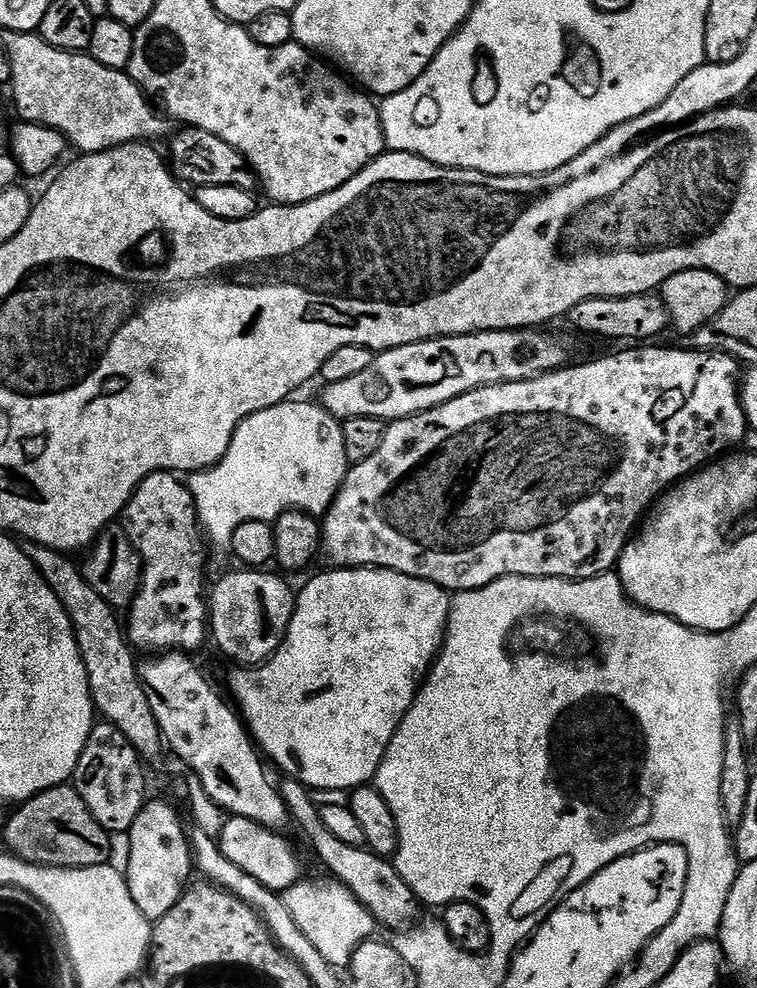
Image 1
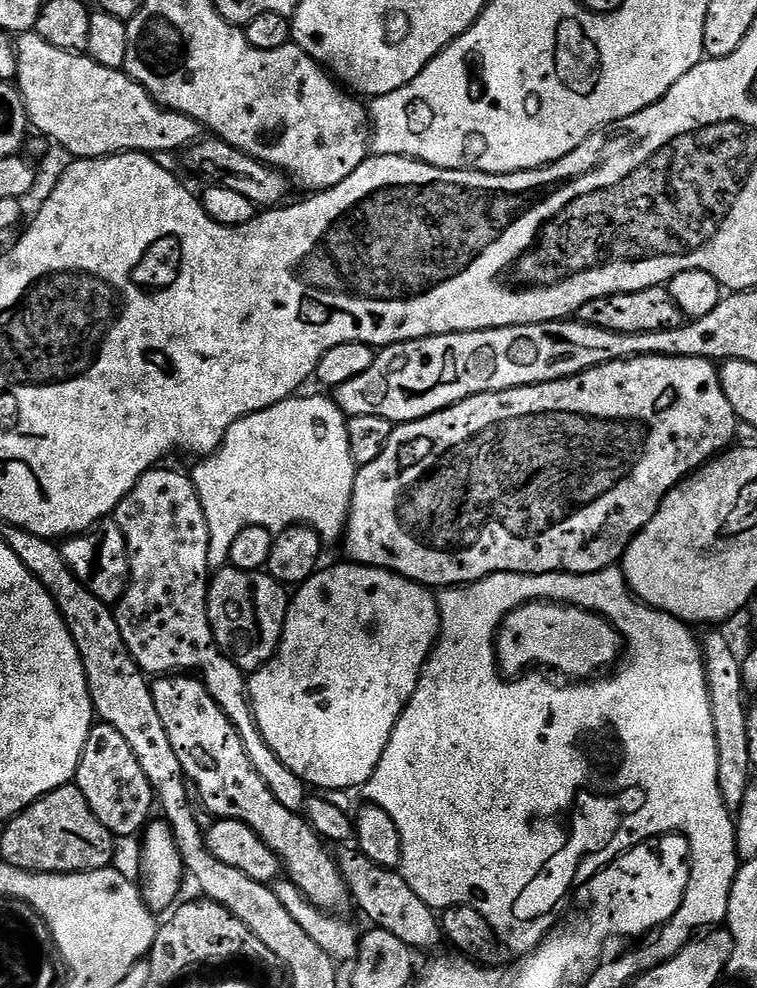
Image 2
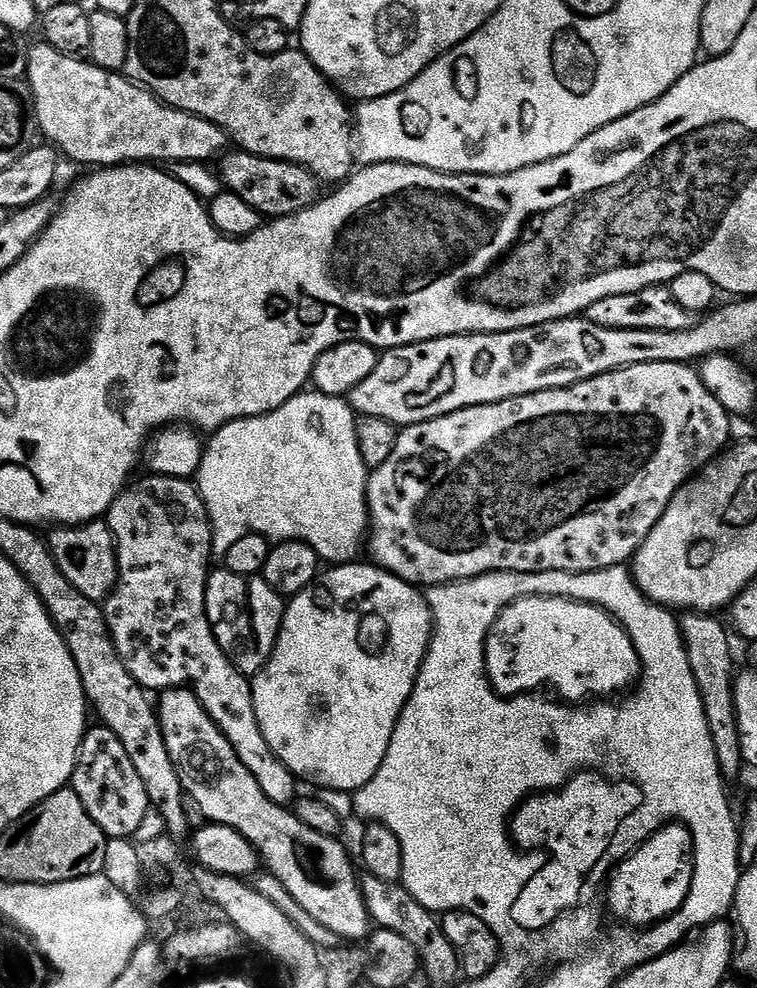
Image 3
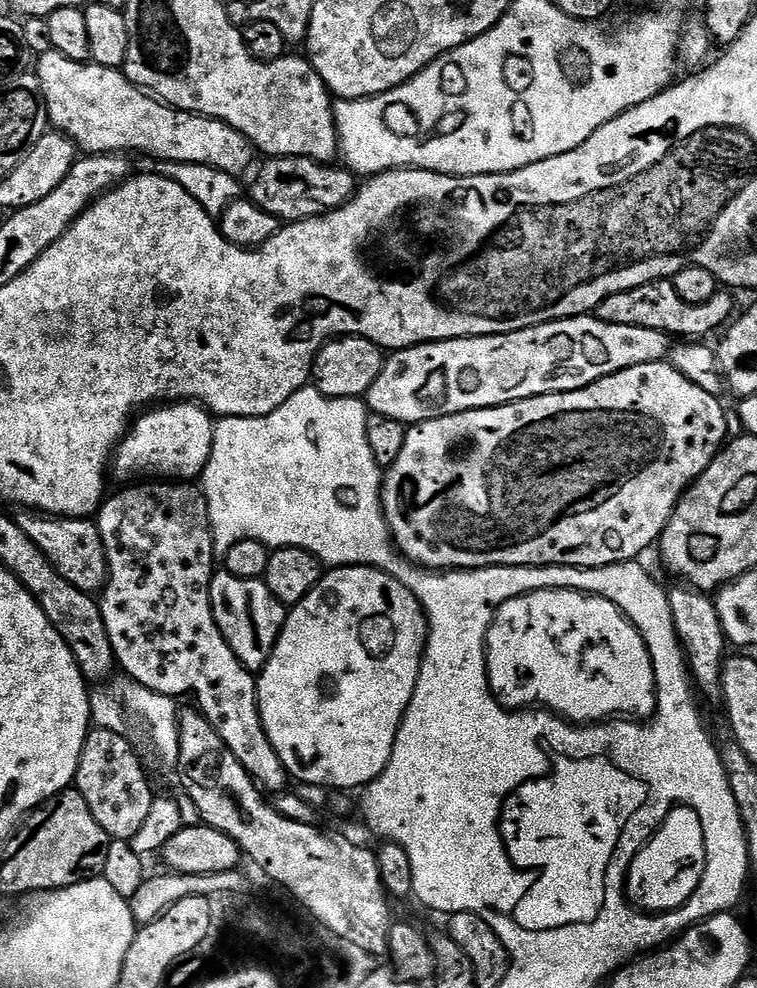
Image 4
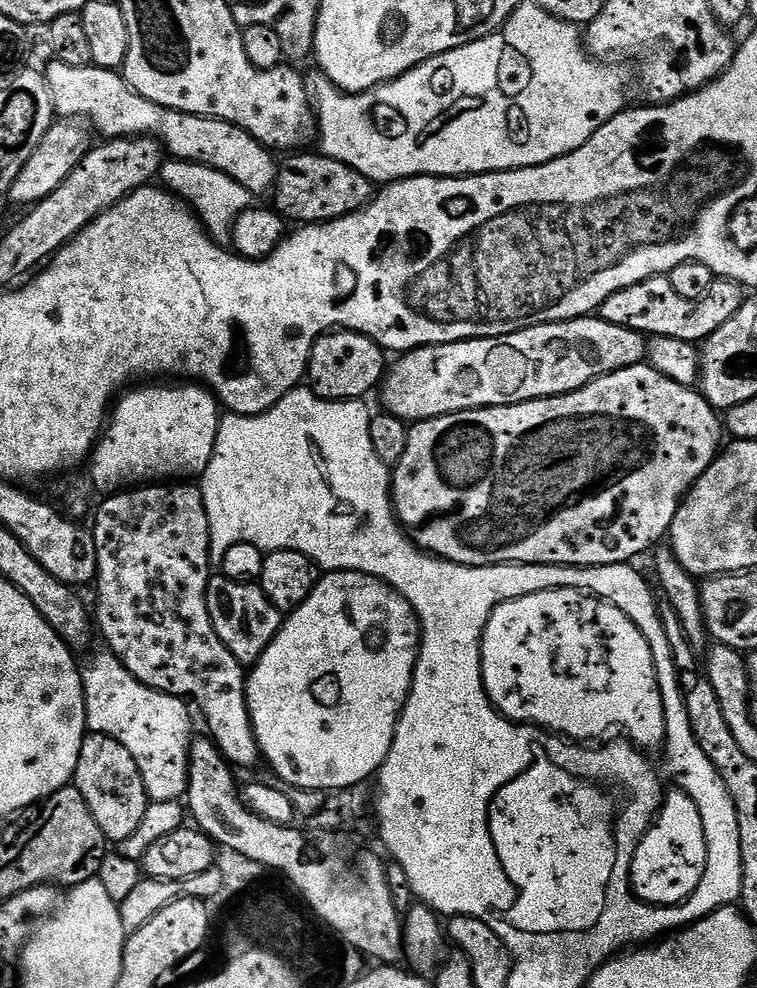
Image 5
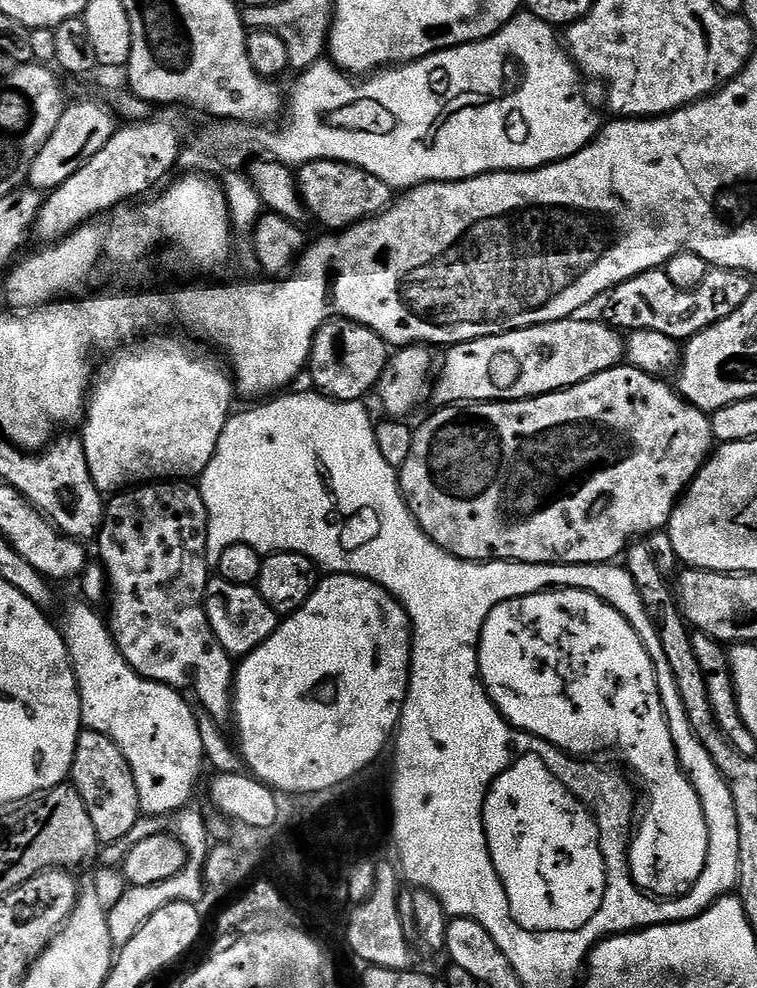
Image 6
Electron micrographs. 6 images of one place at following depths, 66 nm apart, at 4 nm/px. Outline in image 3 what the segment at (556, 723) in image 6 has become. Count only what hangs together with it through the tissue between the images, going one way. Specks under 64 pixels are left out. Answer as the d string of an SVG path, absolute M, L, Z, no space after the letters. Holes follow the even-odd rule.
M550 596L547 597L546 604L548 604L548 608L540 608L537 610L537 612L524 612L524 606L526 606L524 600L516 600L511 604L510 606L506 606L503 608L502 611L500 611L500 617L498 617L497 620L495 620L492 624L492 628L488 632L488 641L485 642L484 644L484 657L486 658L486 666L488 667L488 680L489 682L492 683L492 689L497 692L500 696L522 696L525 694L532 694L535 693L537 690L544 690L540 688L548 687L548 688L553 688L555 695L559 697L561 701L564 702L571 702L571 703L579 703L579 702L586 702L589 700L596 700L599 698L608 698L611 696L608 696L610 694L614 694L626 687L628 687L631 683L632 685L639 679L639 674L641 672L641 666L640 666L640 657L638 656L636 652L636 648L633 646L632 639L629 638L629 634L613 617L604 609L599 608L598 606L594 606L593 604L583 604L580 600L567 600L565 596ZM669 826L655 832L650 839L641 844L626 861L628 867L628 888L609 887L606 892L606 908L612 912L617 921L627 922L632 926L647 926L655 924L657 920L663 920L683 906L684 899L692 885L692 876L696 873L696 861L694 859L694 845L692 832L687 826Z

